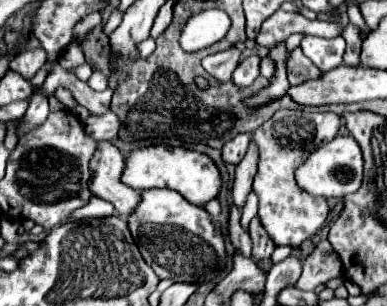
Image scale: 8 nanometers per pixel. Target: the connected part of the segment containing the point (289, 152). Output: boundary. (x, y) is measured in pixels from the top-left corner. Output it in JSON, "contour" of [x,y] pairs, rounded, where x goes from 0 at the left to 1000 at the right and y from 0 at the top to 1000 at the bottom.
{"contour":[[[724,356],[656,428],[672,487],[667,565],[656,578],[656,624],[672,650],[672,716],[713,801],[770,807],[801,781],[848,709],[848,663],[832,644],[780,631],[760,592],[760,552],[806,500],[822,474],[858,461],[884,408],[884,382],[868,369],[796,369]]]}

